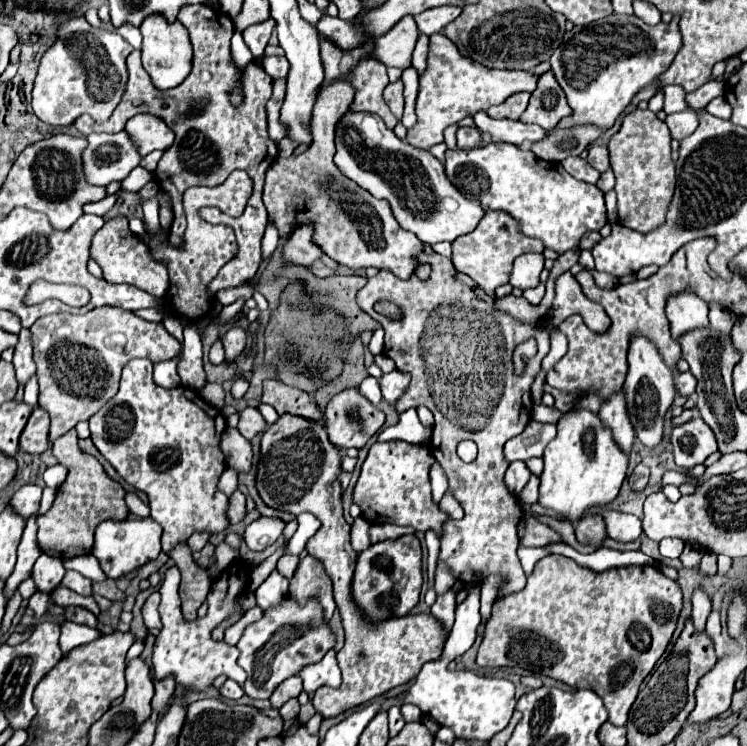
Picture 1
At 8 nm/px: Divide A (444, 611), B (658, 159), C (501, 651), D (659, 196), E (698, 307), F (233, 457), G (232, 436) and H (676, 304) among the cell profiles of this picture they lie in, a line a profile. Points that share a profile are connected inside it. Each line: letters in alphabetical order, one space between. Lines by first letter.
A
B D
C
E H
F G

